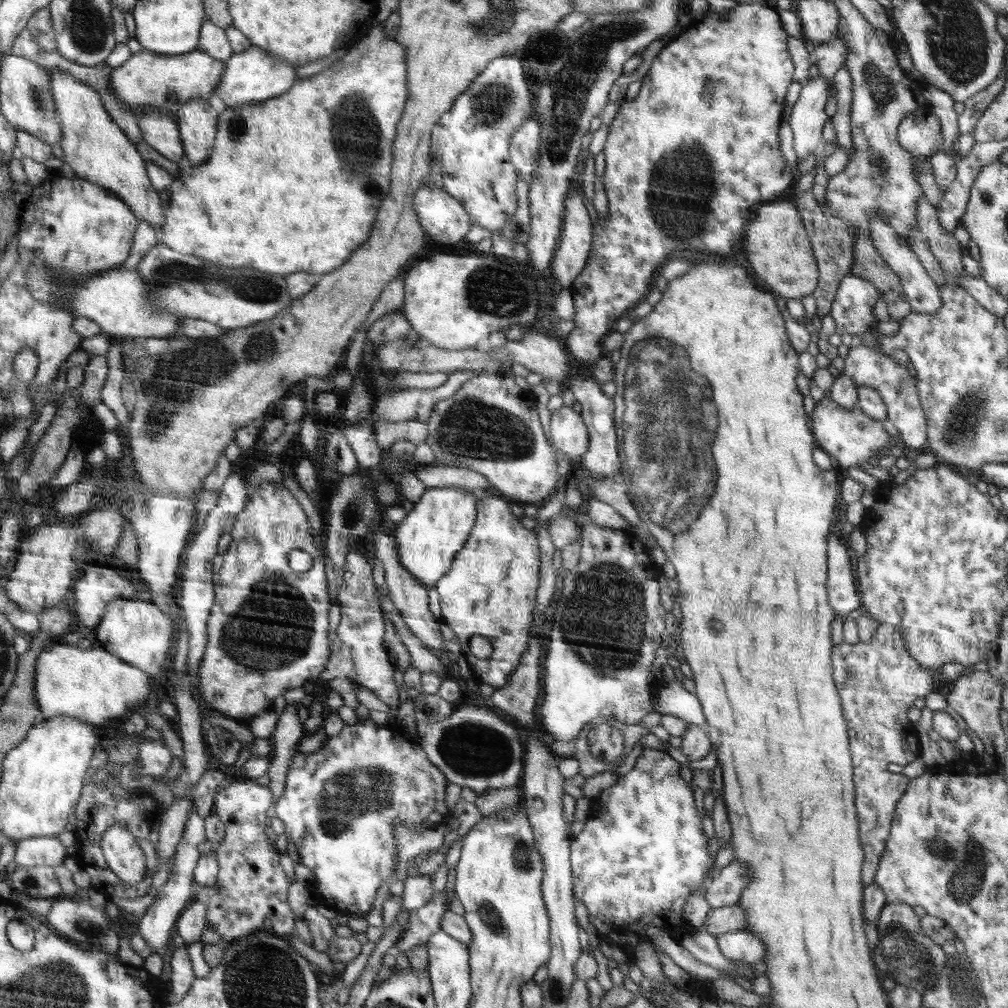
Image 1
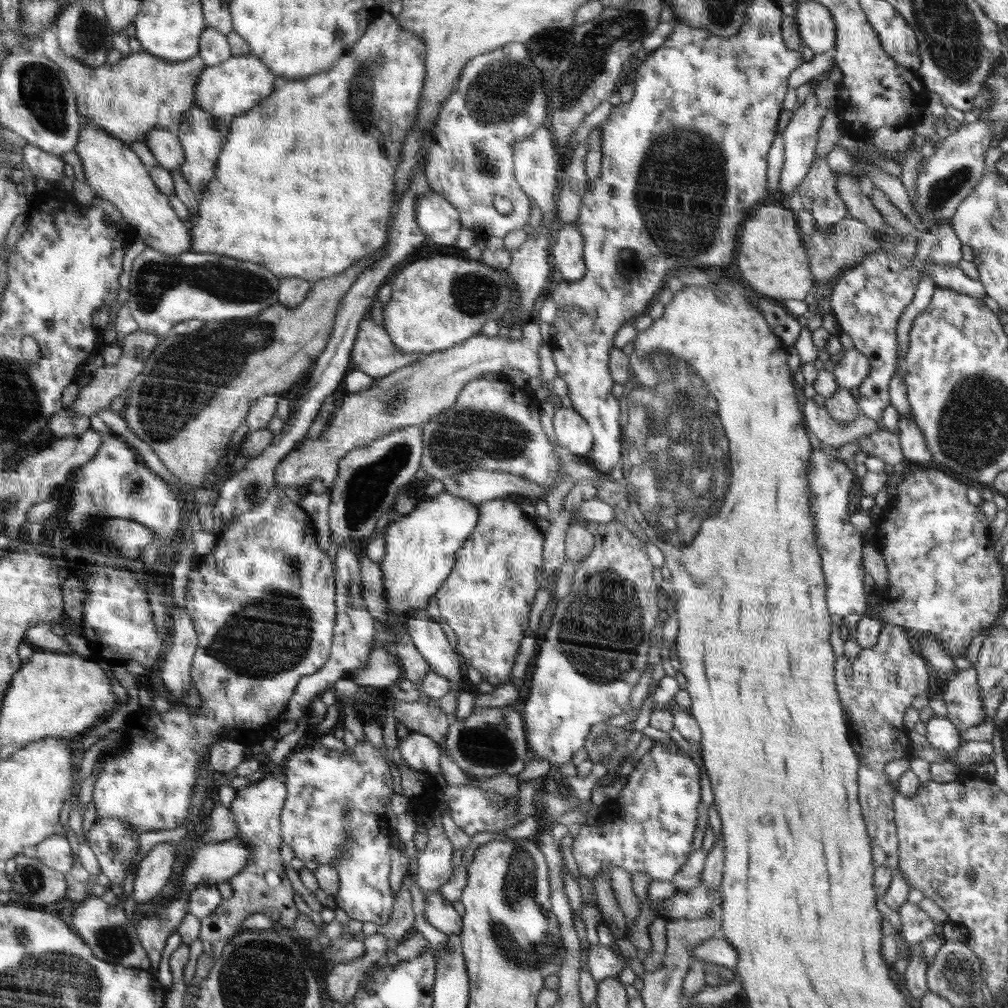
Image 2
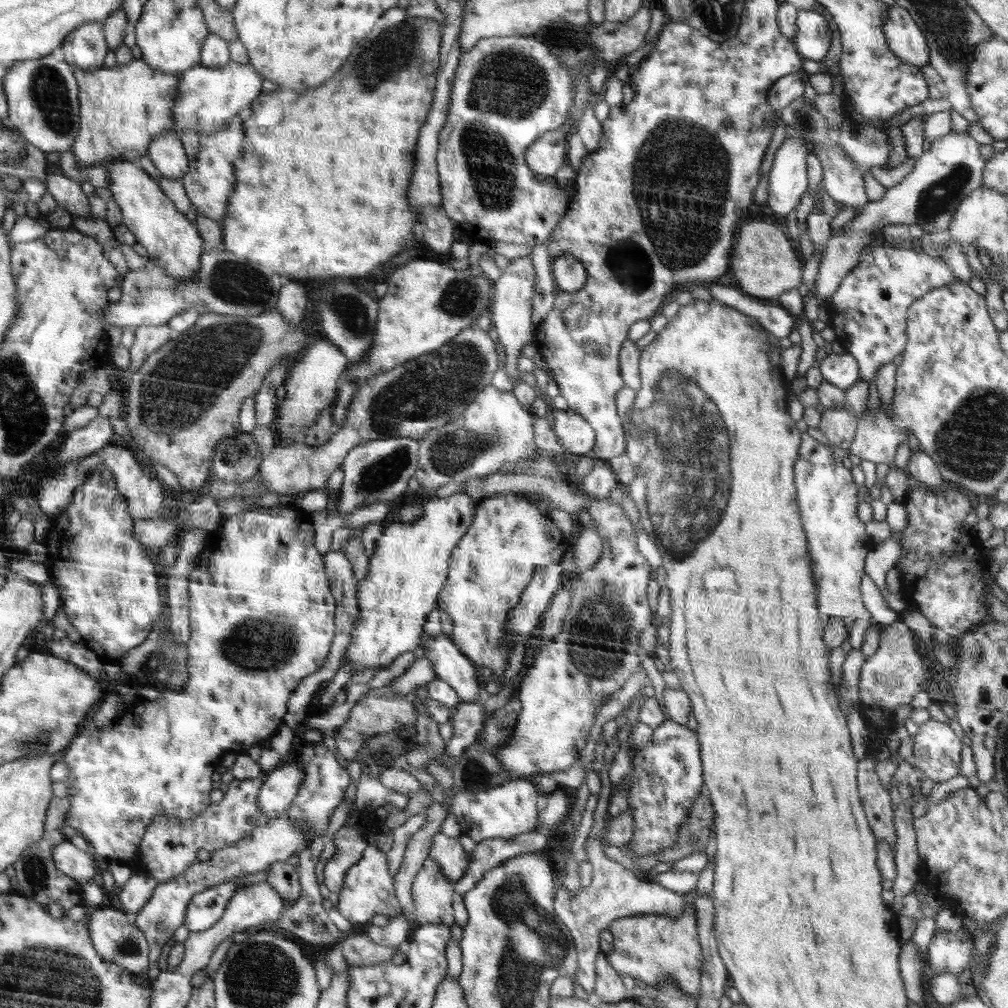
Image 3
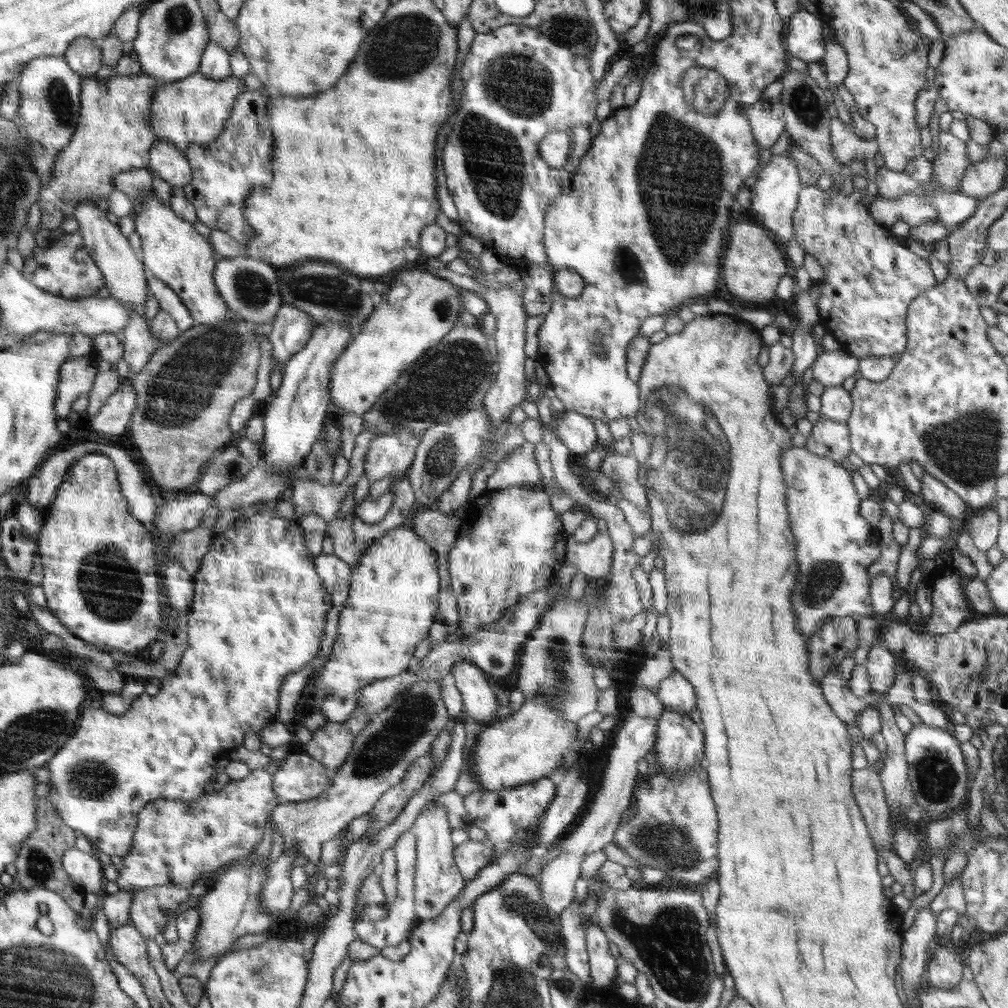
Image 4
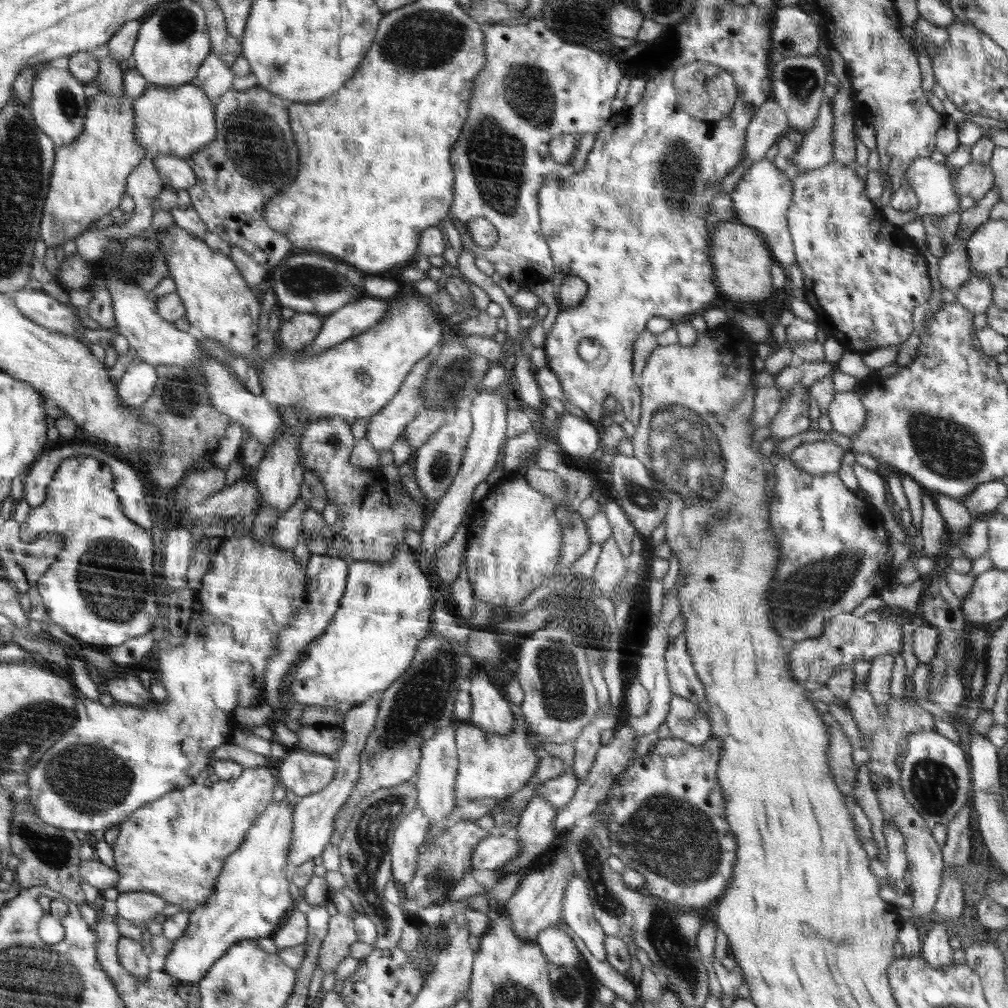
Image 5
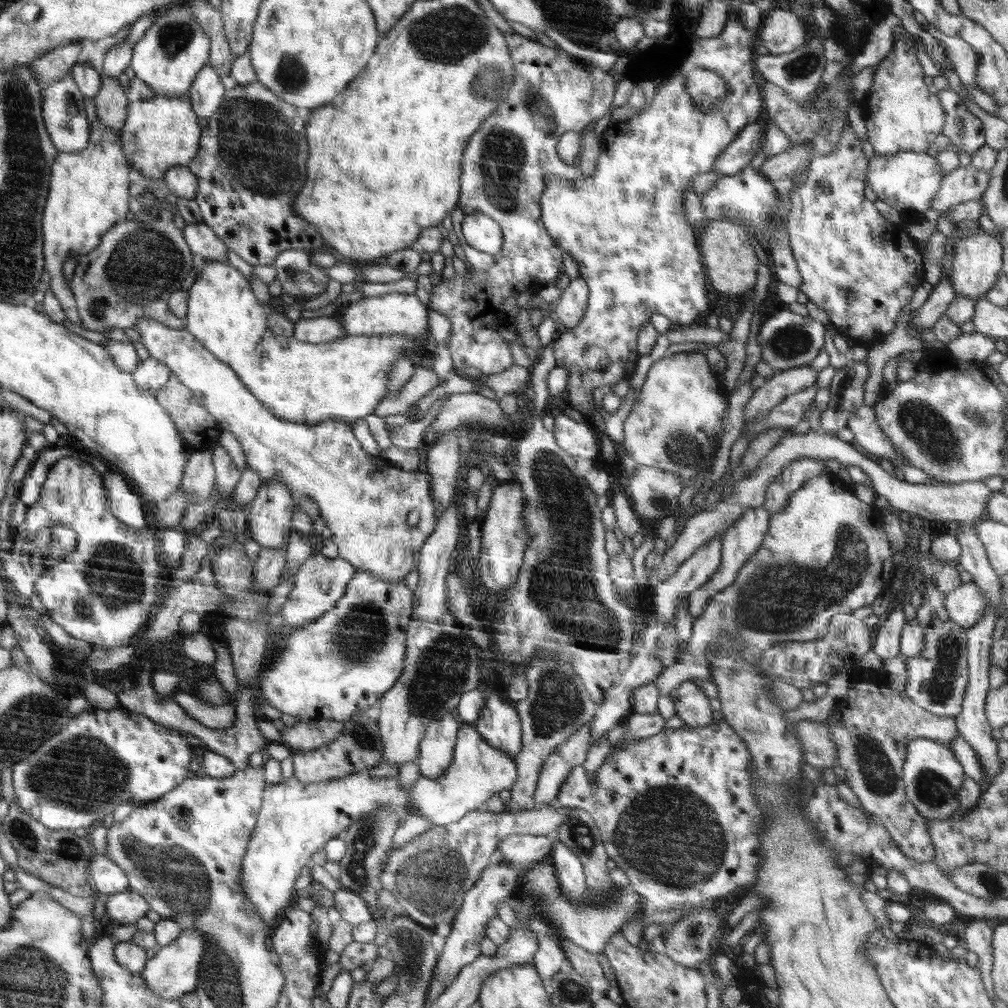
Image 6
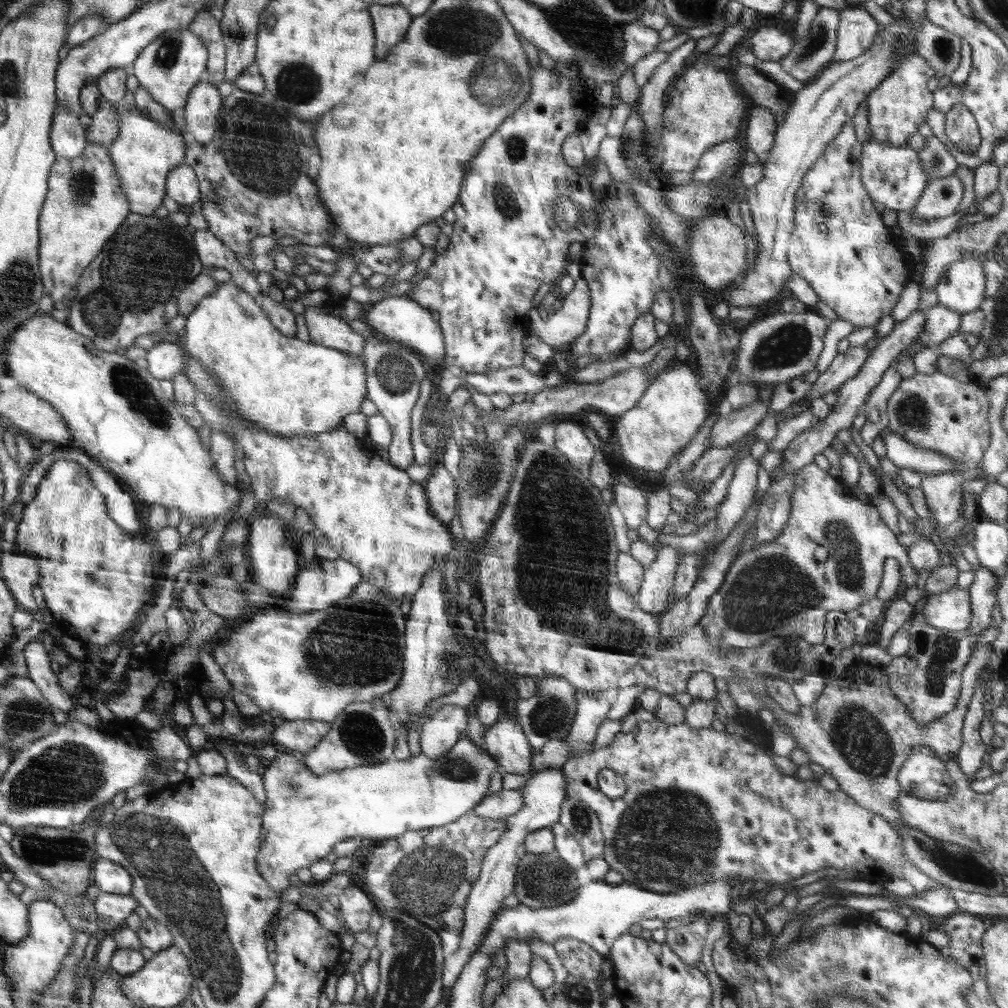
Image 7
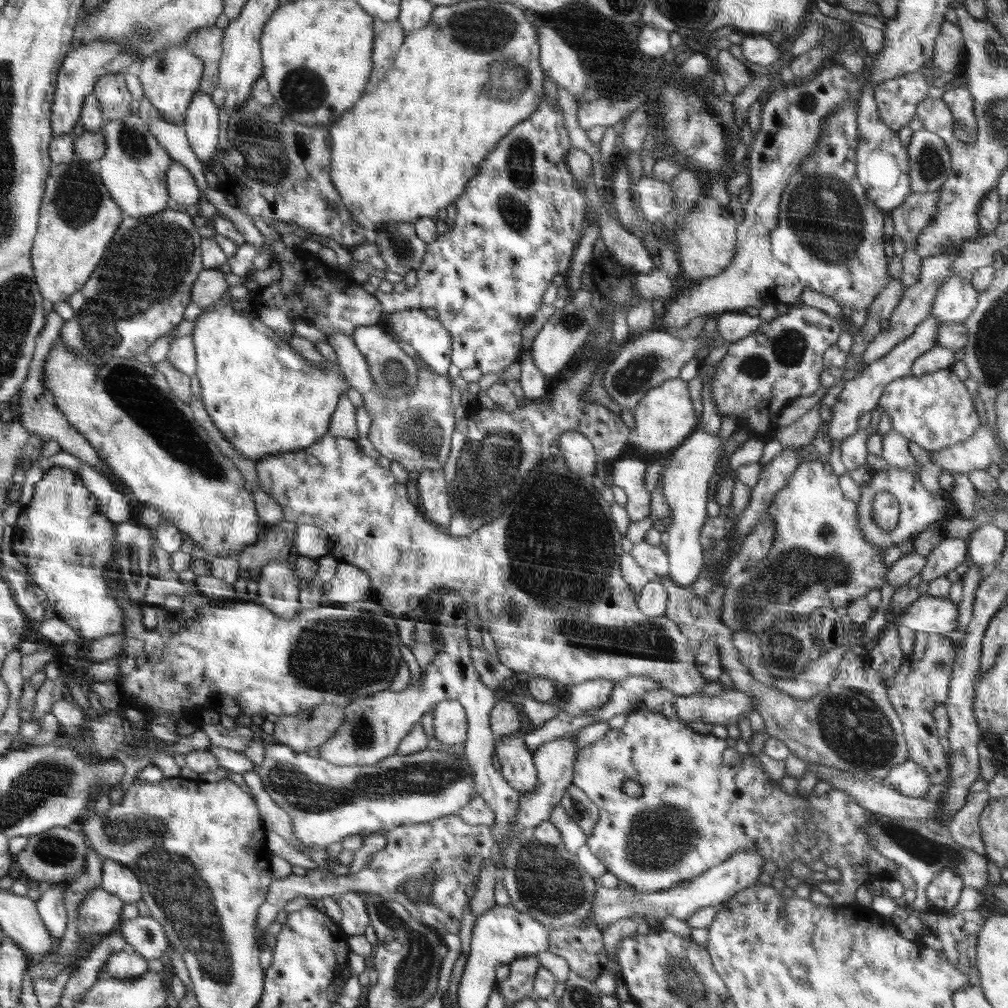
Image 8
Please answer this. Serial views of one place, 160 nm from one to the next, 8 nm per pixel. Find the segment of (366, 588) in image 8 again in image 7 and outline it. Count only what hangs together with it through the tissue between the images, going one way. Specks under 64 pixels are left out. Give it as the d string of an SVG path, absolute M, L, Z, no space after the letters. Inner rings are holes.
M314 557L313 561L304 566L296 576L292 591L288 594L283 609L292 613L326 610L334 604L339 604L342 599L351 596L355 588L363 582L360 569L350 561L338 557L335 560Z

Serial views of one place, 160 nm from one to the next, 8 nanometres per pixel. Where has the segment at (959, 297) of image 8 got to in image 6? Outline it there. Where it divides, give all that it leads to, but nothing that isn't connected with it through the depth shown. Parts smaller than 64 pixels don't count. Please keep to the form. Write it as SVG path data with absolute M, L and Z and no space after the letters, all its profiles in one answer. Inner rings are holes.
M982 230L976 236L962 237L953 242L954 258L949 264L948 273L956 297L968 297L977 302L980 298L984 298L985 292L992 288L1002 269L1004 246L1004 241L1000 244L997 238Z

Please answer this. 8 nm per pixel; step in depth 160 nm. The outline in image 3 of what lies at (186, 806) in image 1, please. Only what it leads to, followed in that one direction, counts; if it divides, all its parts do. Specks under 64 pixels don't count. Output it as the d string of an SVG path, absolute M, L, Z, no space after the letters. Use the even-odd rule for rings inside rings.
M134 873L132 879L125 882L119 894L120 904L122 904L124 912L136 914L140 908L145 906L145 902L154 892L158 883L153 876L148 876L147 873Z

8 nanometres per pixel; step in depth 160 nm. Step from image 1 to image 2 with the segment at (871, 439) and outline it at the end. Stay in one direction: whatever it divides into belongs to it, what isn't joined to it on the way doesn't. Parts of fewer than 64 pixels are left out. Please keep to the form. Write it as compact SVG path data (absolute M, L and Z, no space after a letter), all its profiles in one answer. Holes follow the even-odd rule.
M806 399L801 407L805 424L826 449L836 450L848 442L857 442L865 434L872 434L879 429L877 421L864 416L861 411L854 420L843 425L834 421L829 412L813 399Z

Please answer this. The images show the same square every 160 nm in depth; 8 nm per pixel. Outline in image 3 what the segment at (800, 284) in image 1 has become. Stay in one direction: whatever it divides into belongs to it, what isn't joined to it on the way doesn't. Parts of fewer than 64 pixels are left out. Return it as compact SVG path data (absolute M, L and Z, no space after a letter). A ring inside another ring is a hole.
M762 220L748 222L742 225L734 242L736 248L732 252L732 270L746 294L760 296L765 301L774 301L776 296L800 286L804 264L799 258L797 245L789 238L783 226L776 222L767 224Z

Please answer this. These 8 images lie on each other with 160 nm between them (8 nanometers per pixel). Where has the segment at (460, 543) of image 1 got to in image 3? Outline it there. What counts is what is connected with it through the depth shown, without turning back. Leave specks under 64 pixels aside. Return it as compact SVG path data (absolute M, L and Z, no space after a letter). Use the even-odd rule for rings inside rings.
M464 492L456 493L447 497L436 497L435 499L428 501L423 506L423 513L414 522L389 522L385 525L383 534L378 539L376 548L374 549L374 554L370 554L368 574L364 580L359 581L357 596L359 597L360 615L359 620L353 624L352 643L351 646L349 646L348 651L345 652L347 658L344 659L344 665L348 665L348 668L352 668L352 670L356 670L356 672L362 672L366 669L376 669L379 667L384 669L392 665L396 657L400 656L400 654L404 654L404 652L410 652L410 650L418 648L418 640L420 640L420 634L424 632L424 628L422 628L422 626L424 626L424 622L426 622L426 616L428 616L428 612L432 612L434 608L438 608L437 598L441 588L444 588L445 582L447 581L447 570L449 567L449 558L451 552L456 548L459 540L462 538L462 536L464 536L464 534L466 534L468 527L472 524L477 509L476 503L477 502L473 501Z

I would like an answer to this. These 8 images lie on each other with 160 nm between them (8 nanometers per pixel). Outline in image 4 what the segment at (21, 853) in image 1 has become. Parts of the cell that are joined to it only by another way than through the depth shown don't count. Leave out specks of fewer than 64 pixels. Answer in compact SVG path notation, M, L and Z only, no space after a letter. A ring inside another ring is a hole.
M70 847L61 858L63 869L72 877L72 880L81 886L85 893L98 894L102 888L102 863L94 854L80 852L78 848Z

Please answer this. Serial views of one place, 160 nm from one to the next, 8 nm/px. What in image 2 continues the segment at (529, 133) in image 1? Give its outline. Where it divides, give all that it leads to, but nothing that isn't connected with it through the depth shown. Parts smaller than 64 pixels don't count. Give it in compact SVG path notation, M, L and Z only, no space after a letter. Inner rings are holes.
M548 126L538 127L530 136L513 146L515 180L524 193L533 200L534 207L542 212L544 226L550 227L555 220L556 207L553 198L558 190L558 172L563 165L553 147L553 136Z

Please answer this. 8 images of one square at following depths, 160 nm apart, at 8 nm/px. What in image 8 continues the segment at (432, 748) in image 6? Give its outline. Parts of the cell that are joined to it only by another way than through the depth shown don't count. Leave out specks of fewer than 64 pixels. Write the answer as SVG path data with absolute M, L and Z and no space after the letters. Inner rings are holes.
M456 700L441 701L433 710L434 738L446 748L462 746L467 740L467 717Z

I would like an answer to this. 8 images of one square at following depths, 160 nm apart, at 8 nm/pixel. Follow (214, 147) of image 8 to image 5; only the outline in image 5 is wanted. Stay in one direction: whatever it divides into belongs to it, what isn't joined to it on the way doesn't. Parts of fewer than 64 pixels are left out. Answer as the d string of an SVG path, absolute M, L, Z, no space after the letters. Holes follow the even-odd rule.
M211 53L200 65L193 83L204 89L205 95L214 103L231 89L235 74L216 54Z

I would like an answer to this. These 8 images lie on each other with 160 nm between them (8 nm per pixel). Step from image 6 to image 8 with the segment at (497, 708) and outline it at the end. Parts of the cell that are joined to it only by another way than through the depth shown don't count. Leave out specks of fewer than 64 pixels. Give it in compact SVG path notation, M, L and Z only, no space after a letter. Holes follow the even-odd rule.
M522 735L500 738L495 749L504 780L520 795L529 793L537 783L537 768Z

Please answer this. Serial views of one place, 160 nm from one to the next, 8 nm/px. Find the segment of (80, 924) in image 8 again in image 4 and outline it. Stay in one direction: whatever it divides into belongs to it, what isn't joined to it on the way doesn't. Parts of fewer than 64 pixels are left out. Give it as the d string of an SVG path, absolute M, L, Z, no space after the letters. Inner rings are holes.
M176 885L141 888L133 894L129 920L146 938L163 934L170 918L182 902L186 902L191 889Z

